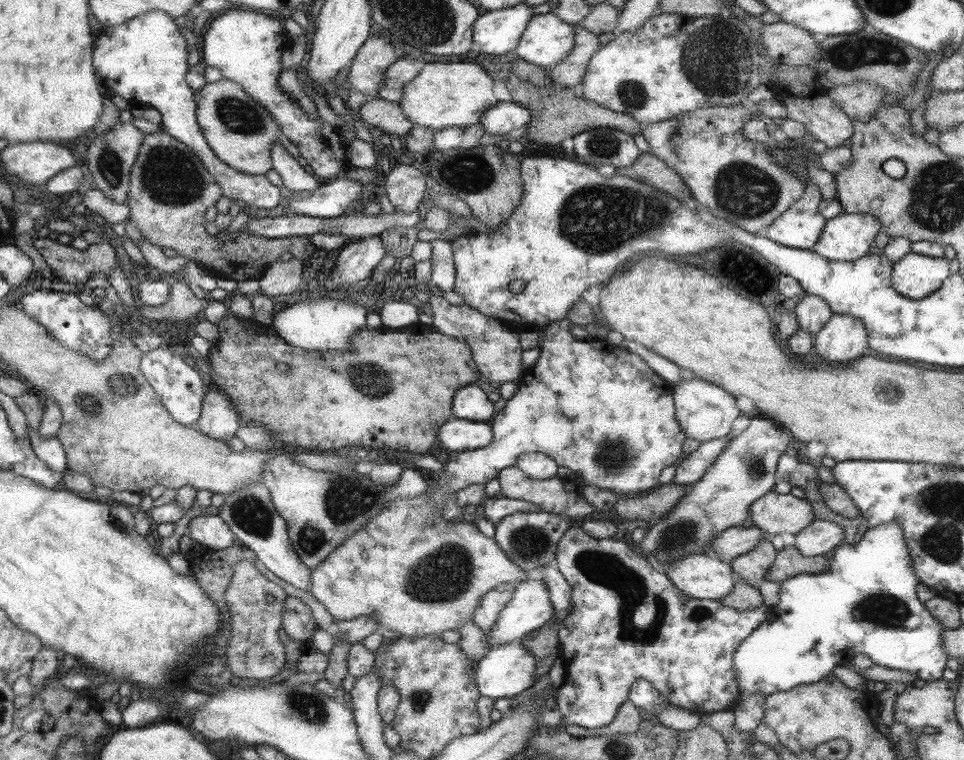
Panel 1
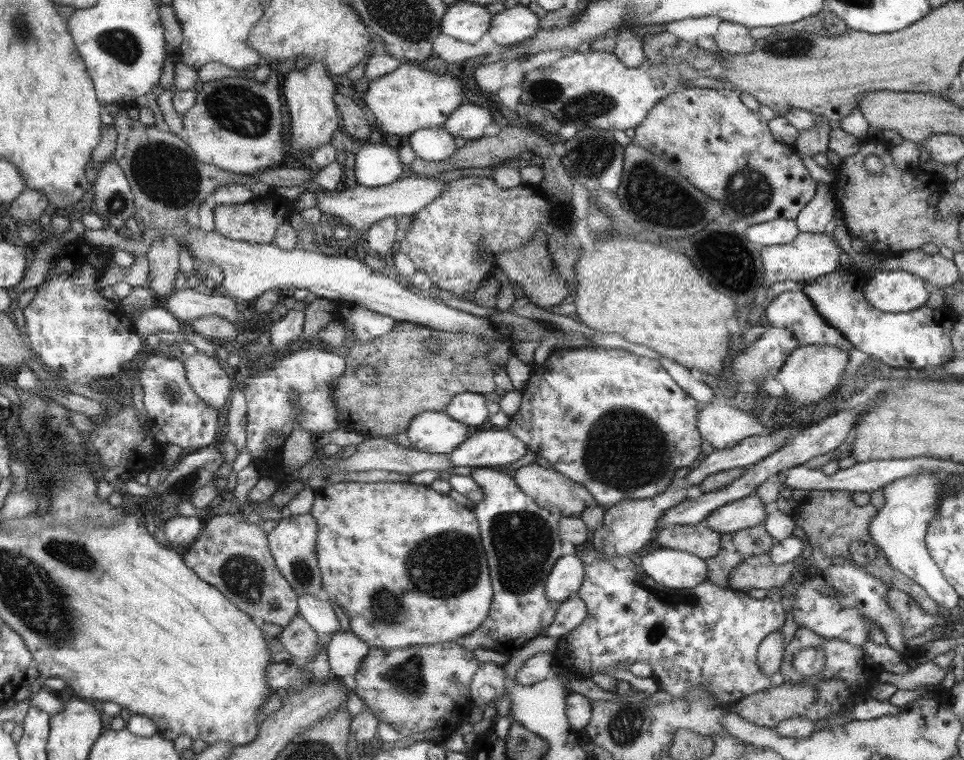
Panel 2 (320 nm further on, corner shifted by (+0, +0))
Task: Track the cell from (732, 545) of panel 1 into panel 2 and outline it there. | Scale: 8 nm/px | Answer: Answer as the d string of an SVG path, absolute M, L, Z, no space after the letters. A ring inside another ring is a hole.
M705 522L695 525L665 526L655 542L661 548L689 552L703 560L714 557L720 547L721 535L705 527Z

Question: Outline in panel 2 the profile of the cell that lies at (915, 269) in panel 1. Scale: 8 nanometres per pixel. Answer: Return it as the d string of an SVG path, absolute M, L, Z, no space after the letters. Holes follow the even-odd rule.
M901 270L885 272L871 271L863 288L867 304L881 312L914 311L927 302L930 287L922 277Z

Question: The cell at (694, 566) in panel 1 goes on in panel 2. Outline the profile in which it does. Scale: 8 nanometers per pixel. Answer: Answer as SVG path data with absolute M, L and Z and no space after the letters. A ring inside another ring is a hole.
M671 548L641 553L640 567L657 584L675 590L690 589L706 578L706 563L701 557Z

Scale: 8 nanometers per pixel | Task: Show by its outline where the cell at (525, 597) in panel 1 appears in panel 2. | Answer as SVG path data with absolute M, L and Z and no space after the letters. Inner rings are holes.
M577 554L563 555L553 565L546 580L545 600L555 600L555 604L576 596L584 577L583 565Z

